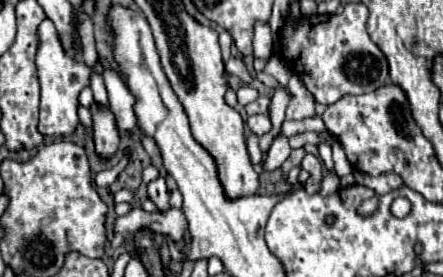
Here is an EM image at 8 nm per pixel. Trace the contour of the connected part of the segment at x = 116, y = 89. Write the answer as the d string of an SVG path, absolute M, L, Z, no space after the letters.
M99 58L99 60L107 68L103 78L105 78L105 86L107 86L107 92L109 92L109 104L111 104L111 112L113 112L117 130L127 132L127 130L135 128L135 124L137 124L137 116L135 116L135 110L133 110L135 98L129 92L129 88L123 84L119 74L111 68L111 64L105 58Z

